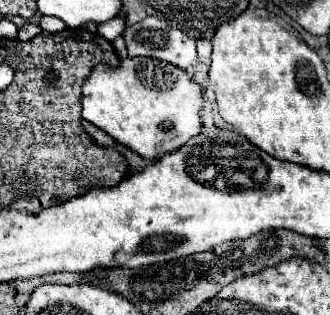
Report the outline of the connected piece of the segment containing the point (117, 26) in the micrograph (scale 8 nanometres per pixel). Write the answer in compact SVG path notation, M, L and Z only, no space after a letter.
M114 17L114 19L106 21L104 25L98 25L96 33L102 35L104 39L108 39L108 41L114 41L114 37L120 37L124 33L124 29L126 29L124 19L122 17Z

